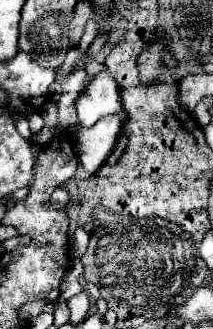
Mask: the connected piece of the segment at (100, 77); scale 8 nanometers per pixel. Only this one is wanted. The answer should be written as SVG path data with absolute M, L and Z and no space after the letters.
M109 69L93 75L87 83L87 89L75 99L75 109L79 115L81 127L95 125L101 117L111 115L121 109L119 85Z

